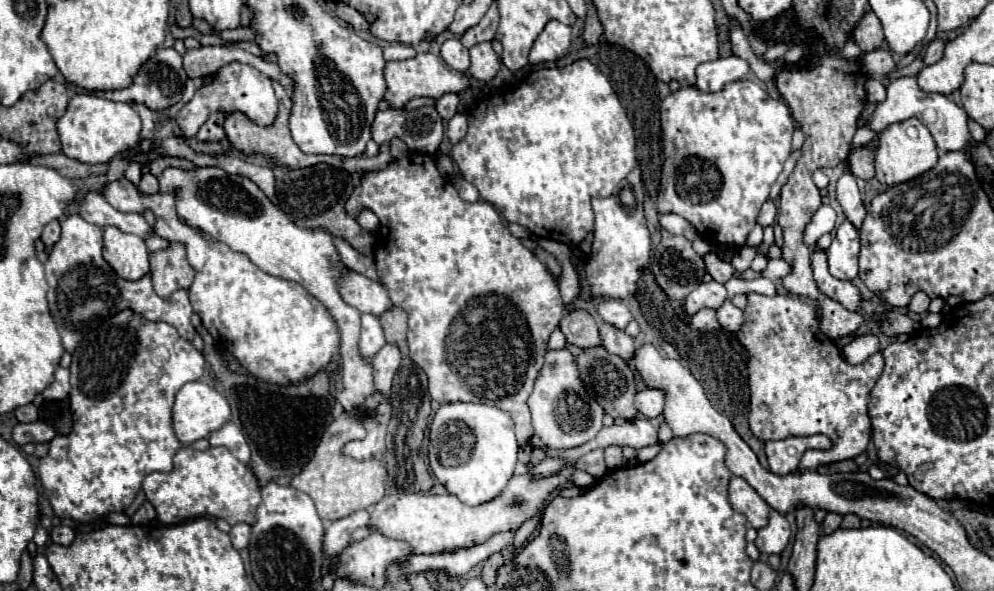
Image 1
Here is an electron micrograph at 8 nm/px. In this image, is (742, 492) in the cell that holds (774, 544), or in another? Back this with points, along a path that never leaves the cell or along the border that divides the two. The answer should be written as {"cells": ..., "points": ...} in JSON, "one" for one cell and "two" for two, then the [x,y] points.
{"cells":"two","points":[[758,531],[768,524],[770,511],[772,509]]}

